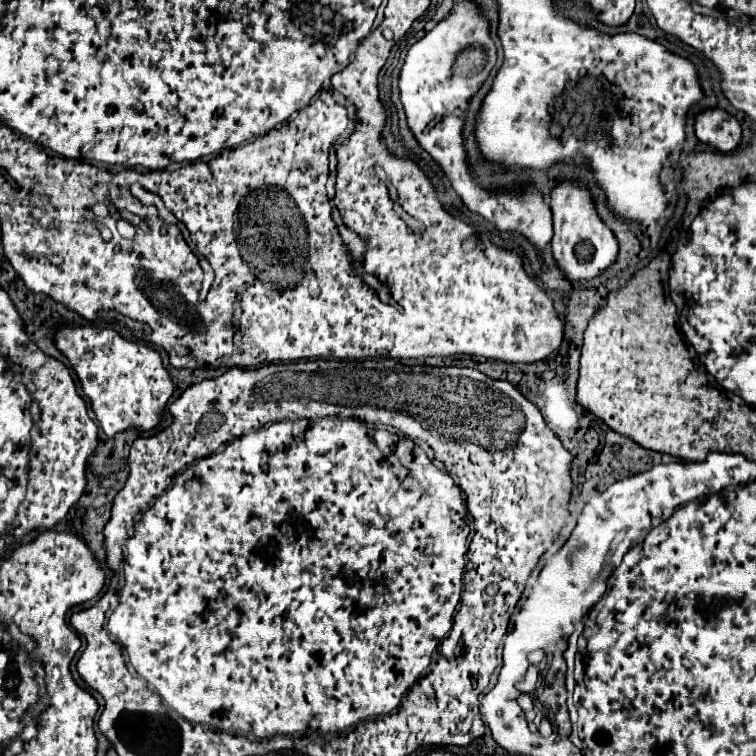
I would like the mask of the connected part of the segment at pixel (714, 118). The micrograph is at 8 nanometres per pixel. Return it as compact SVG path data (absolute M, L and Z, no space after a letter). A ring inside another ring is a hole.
M708 108L694 116L694 134L720 152L732 152L740 144L742 128L734 116L722 108Z

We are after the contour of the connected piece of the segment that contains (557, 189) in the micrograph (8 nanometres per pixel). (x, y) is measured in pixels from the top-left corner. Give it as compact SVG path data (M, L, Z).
M576 180L558 182L550 192L550 208L552 208L552 222L554 222L552 252L558 266L566 272L568 280L594 278L616 260L618 242L612 230L596 214L592 194L586 186L582 186Z

